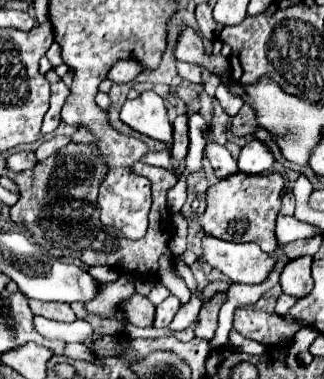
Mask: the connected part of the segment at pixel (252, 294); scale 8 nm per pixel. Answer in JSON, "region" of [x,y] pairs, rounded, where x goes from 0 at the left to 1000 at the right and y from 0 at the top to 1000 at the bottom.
{"region":[[[858,646],[852,662],[861,670],[861,686],[846,704],[846,718],[815,749],[790,755],[759,755],[759,749],[716,749],[698,776],[698,797],[679,813],[679,839],[673,839],[673,871],[667,887],[648,897],[654,918],[685,918],[704,908],[704,876],[716,871],[716,828],[735,807],[778,807],[821,765],[833,765],[846,749],[858,749],[861,728],[886,697],[877,673],[877,646]]]}

